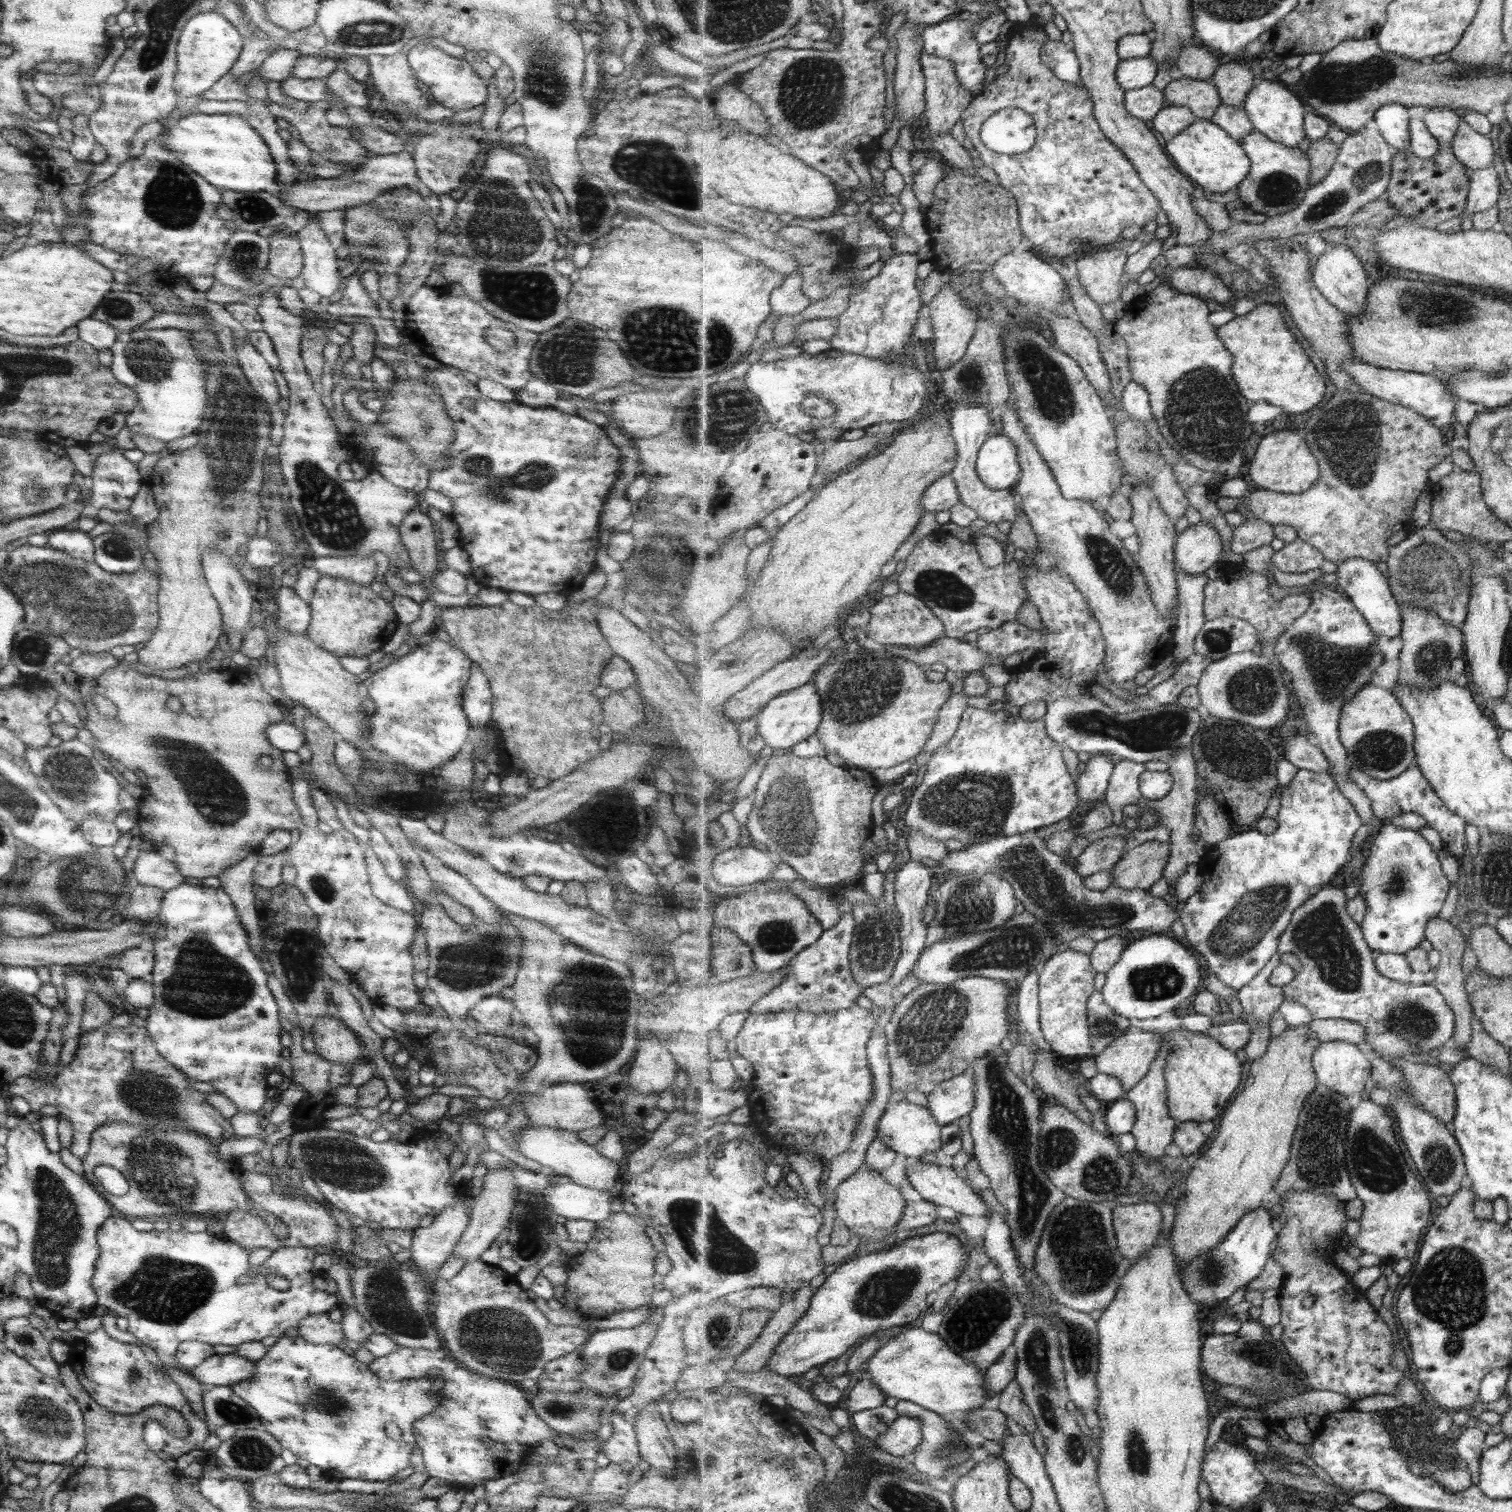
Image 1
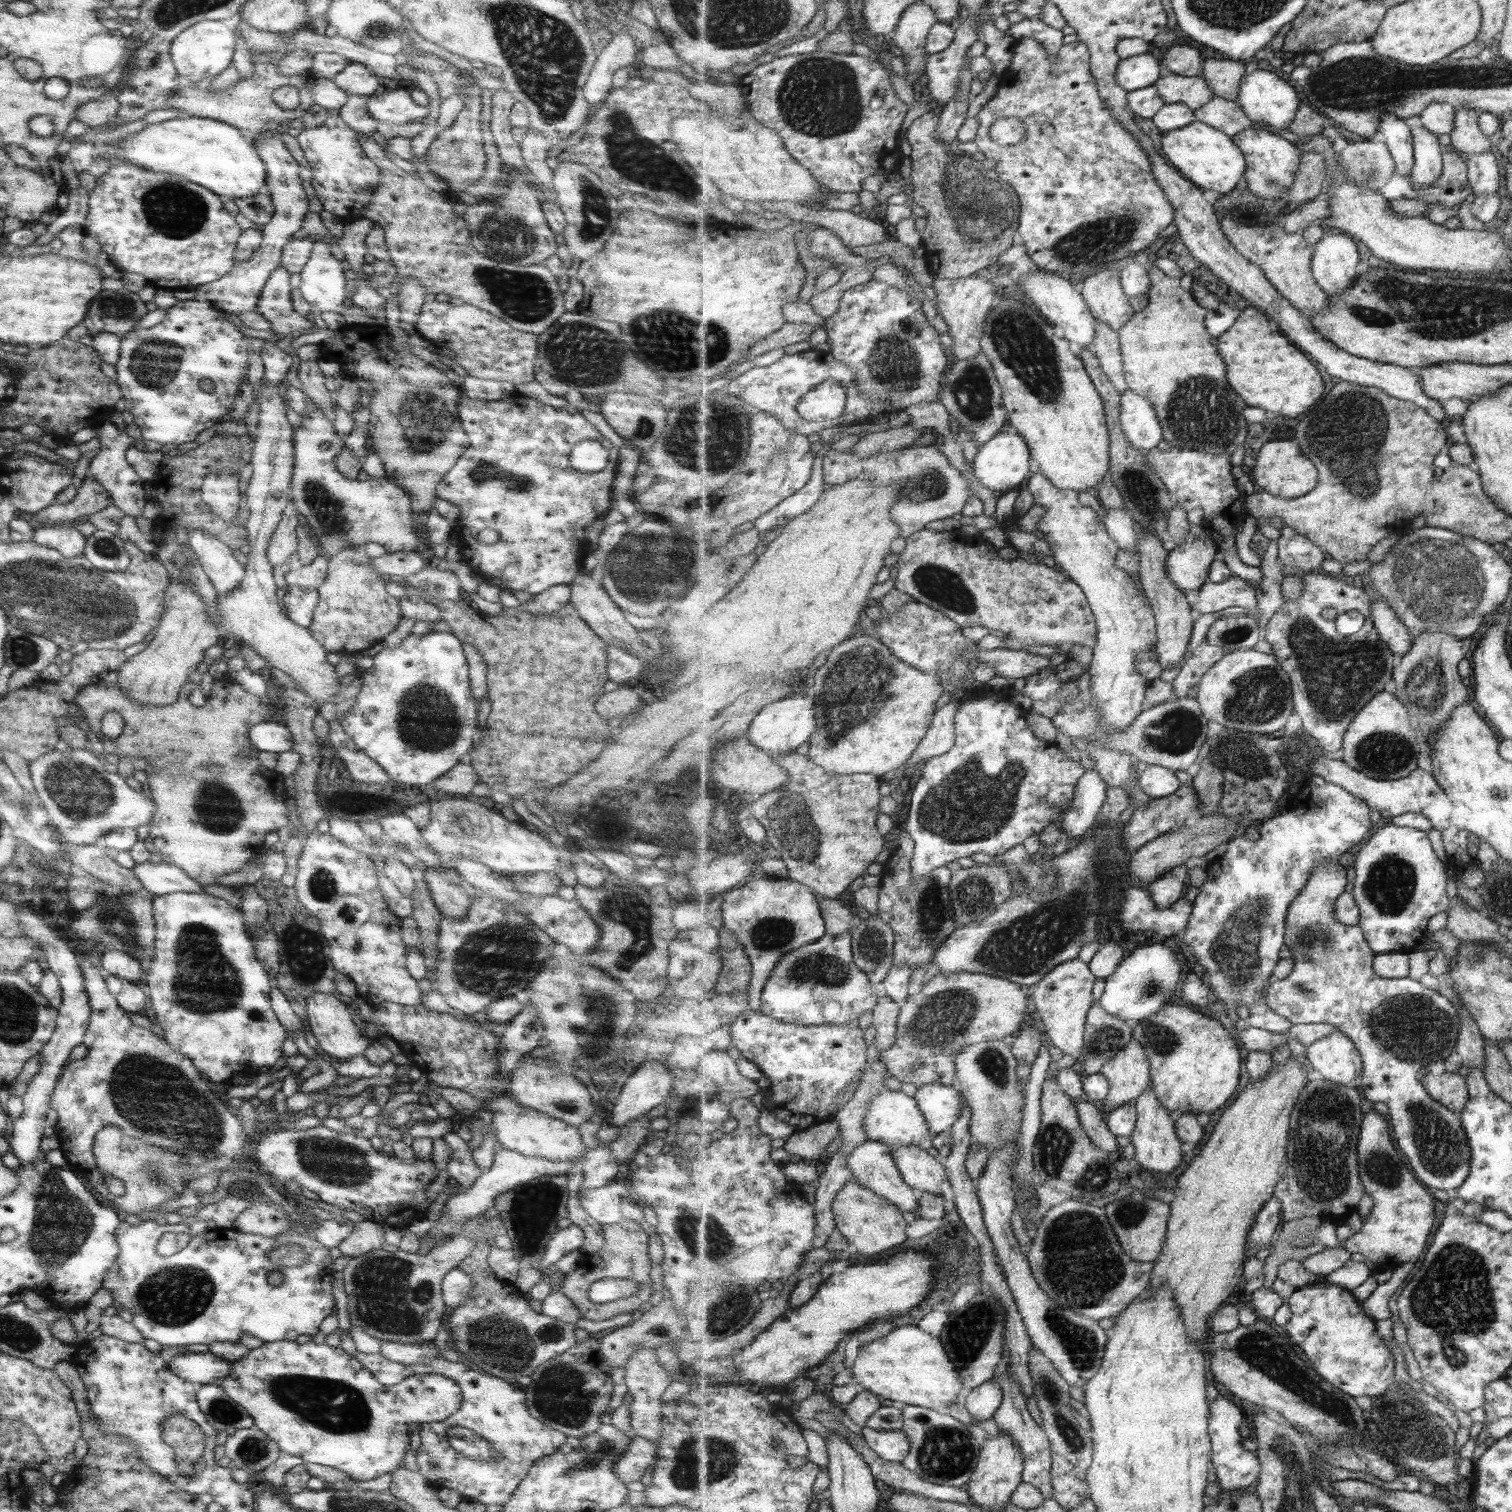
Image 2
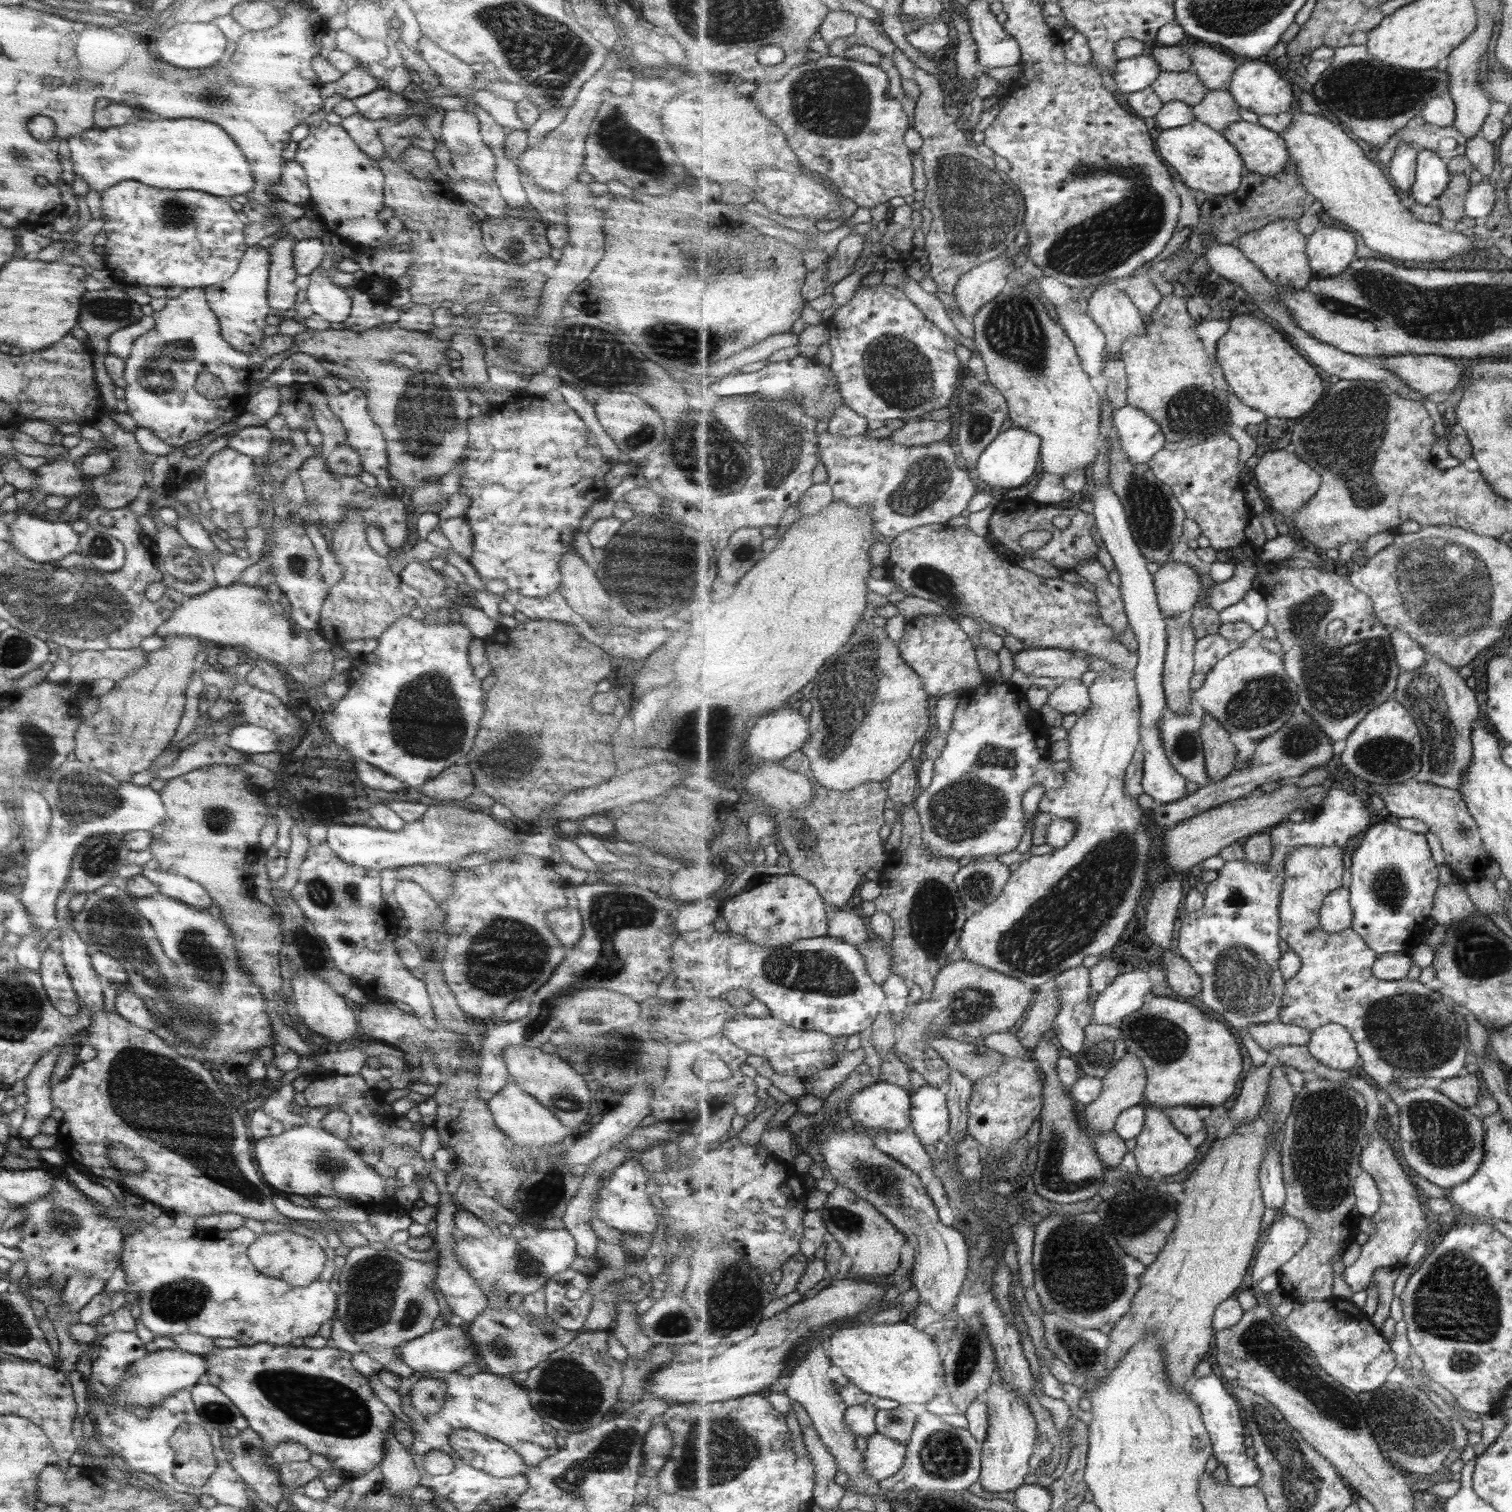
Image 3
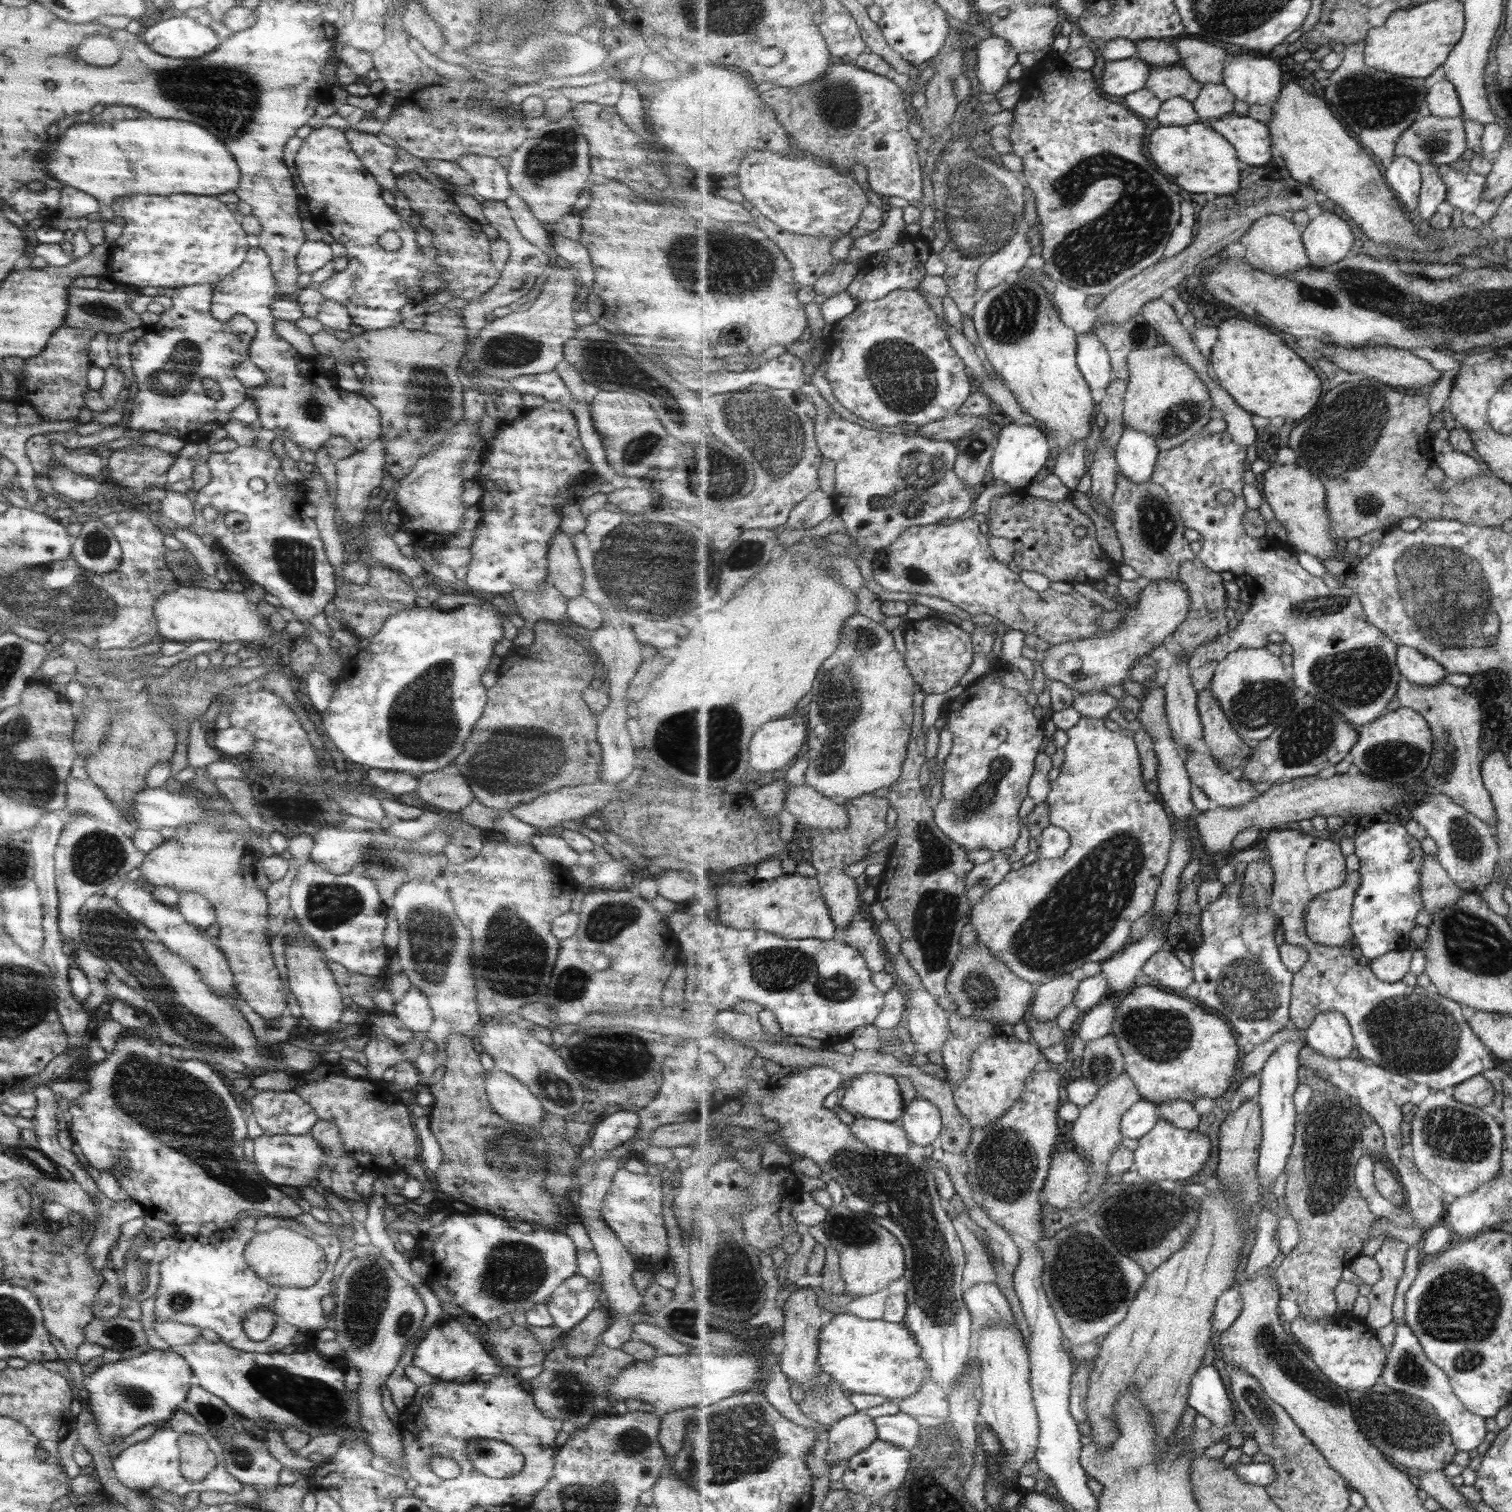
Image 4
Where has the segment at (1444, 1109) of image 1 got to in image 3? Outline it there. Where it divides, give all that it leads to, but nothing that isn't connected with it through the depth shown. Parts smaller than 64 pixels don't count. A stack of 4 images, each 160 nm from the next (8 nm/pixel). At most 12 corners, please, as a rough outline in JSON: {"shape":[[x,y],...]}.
{"shape":[[1479,1074],[1445,1079],[1437,1090],[1469,1108],[1479,1104]]}

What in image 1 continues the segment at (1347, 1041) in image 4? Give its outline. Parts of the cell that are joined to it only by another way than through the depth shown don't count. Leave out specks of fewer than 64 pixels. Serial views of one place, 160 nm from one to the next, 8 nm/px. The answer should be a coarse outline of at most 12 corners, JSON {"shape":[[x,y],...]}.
{"shape":[[1322,1042],[1318,1082],[1362,1096],[1374,1088],[1372,1056],[1351,1042]]}

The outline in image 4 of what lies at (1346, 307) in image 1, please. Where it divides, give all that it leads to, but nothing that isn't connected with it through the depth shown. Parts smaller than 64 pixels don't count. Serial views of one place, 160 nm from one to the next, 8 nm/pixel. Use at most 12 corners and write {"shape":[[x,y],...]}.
{"shape":[[1321,211],[1302,241],[1310,264],[1331,266],[1353,254],[1353,228]]}

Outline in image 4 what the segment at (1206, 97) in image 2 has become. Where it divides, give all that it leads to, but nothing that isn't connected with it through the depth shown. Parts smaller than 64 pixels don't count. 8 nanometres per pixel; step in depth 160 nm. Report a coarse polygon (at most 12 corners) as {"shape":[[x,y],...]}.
{"shape":[[1179,64],[1153,67],[1146,86],[1163,101],[1193,103],[1204,84]]}

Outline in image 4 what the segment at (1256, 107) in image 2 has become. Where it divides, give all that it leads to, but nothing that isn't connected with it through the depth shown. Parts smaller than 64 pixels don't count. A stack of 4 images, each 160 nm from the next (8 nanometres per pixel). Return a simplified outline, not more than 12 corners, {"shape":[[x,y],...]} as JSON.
{"shape":[[1229,55],[1224,83],[1237,100],[1271,105],[1283,88],[1278,59]]}

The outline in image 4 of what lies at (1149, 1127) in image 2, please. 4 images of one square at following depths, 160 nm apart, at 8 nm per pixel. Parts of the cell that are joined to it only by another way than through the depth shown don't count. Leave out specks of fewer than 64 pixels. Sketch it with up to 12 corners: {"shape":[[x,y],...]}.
{"shape":[[1161,1118],[1134,1151],[1145,1180],[1187,1180],[1211,1138]]}

